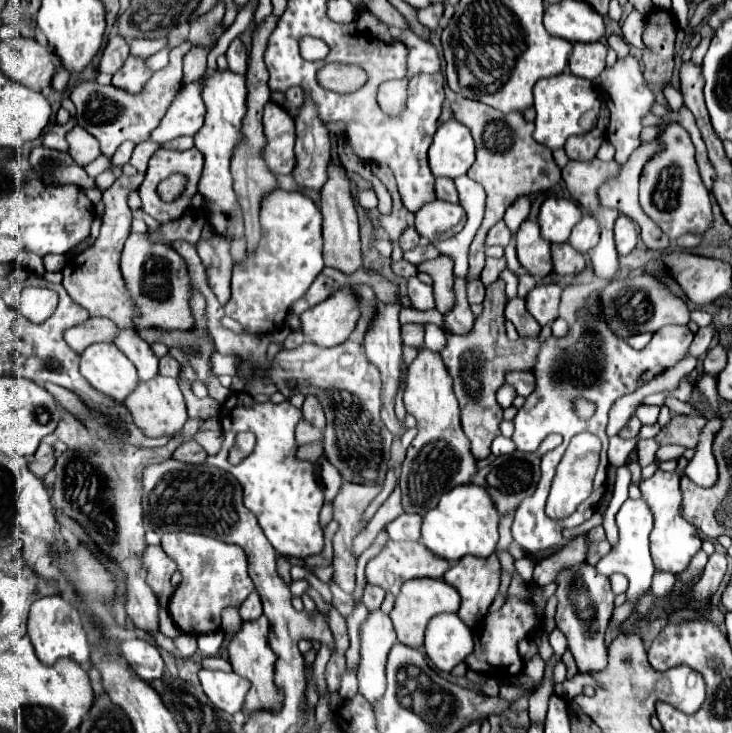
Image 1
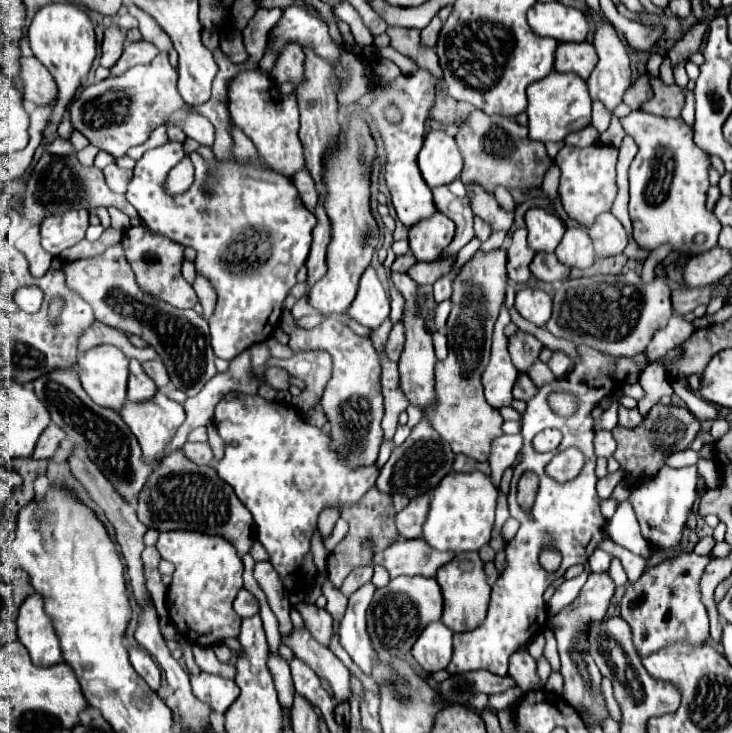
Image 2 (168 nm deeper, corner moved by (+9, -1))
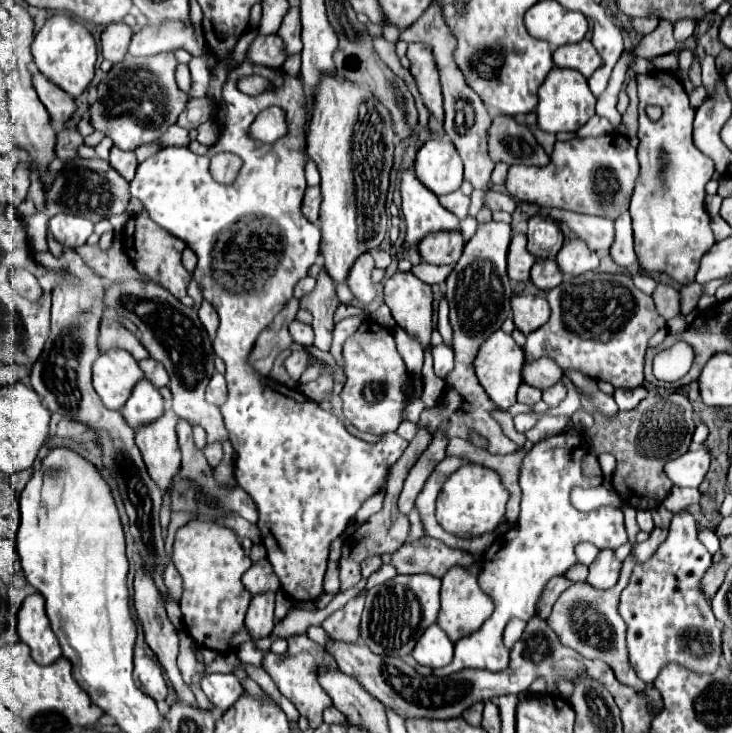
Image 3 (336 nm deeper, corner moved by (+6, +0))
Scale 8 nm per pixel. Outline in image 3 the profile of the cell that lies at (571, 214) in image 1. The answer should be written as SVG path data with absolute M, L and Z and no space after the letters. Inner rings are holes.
M537 213L529 219L527 239L527 249L535 259L555 259L565 241L559 225L543 213Z

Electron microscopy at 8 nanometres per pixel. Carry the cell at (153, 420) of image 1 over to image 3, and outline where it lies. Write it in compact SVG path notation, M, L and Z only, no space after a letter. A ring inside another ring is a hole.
M165 411L157 421L137 429L135 433L135 441L143 455L147 471L163 493L167 487L171 487L171 479L175 473L179 473L181 463L175 423L177 415L173 411Z

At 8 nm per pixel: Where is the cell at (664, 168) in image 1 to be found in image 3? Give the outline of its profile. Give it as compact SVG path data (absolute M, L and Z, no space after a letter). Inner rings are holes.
M647 73L637 75L639 85L639 147L637 157L641 163L639 181L633 191L631 199L631 219L633 219L633 239L635 239L635 253L637 261L643 271L651 273L667 273L671 279L675 279L679 285L689 285L695 281L695 273L699 269L701 257L713 247L715 239L711 233L711 219L705 211L705 185L713 175L713 163L709 157L705 157L691 139L691 123L695 111L689 105L687 91L681 85L681 79L675 73ZM647 105L659 105L663 109L663 115L659 121L651 121L645 113Z

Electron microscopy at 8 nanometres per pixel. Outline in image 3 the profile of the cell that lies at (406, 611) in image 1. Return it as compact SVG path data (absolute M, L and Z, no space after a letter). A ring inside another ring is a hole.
M397 575L383 585L371 587L367 593L363 615L361 615L361 641L367 647L371 647L371 651L375 651L377 655L391 655L391 657L409 655L415 643L419 641L419 637L423 635L423 631L437 621L439 589L441 589L441 579L431 575Z

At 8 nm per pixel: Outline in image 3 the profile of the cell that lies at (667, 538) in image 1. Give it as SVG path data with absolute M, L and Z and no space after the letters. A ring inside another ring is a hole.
M707 447L699 451L687 451L679 459L673 459L665 465L667 477L673 481L673 485L679 487L699 487L707 469L709 469L711 455Z

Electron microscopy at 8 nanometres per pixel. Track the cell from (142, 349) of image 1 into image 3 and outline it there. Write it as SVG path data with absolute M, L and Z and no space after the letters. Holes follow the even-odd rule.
M143 379L135 385L121 413L131 429L139 429L159 419L159 413L163 413L163 397L157 387L153 387L147 379Z

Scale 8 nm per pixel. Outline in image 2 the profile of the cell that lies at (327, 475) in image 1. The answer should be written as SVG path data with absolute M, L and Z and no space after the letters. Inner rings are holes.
M326 508L324 512L320 512L320 516L318 516L318 528L322 532L322 538L330 534L330 530L334 528L336 520L338 520L338 510L334 510L334 508Z

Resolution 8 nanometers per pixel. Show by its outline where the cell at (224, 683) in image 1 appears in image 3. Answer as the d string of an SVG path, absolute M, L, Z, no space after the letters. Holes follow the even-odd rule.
M223 673L205 675L201 679L201 689L207 695L207 699L221 711L227 711L241 695L245 695L245 689L235 675Z

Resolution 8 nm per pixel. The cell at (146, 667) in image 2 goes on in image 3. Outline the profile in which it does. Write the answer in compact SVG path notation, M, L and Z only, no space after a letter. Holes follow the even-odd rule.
M135 655L135 683L155 701L167 697L167 683L163 679L163 669L147 655Z

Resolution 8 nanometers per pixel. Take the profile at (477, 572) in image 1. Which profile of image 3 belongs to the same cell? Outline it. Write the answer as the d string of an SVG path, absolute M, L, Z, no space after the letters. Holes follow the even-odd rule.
M473 563L469 569L463 567L451 567L447 575L443 577L443 587L441 587L441 611L437 617L437 625L447 633L447 637L455 643L461 637L467 637L475 633L485 619L491 617L493 613L493 601L491 597L483 595L483 591L477 585L477 575L479 575L479 563Z

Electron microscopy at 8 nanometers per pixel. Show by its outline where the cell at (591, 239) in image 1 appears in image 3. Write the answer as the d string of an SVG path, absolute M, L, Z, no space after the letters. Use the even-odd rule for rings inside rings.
M569 237L563 249L557 253L557 265L565 275L583 275L599 267L599 257L577 237Z

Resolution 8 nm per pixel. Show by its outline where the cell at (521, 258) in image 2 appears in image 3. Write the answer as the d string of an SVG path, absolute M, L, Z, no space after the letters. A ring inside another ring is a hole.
M517 233L511 239L509 255L507 255L507 273L515 281L529 281L529 271L535 263L535 257L527 251L527 237Z

